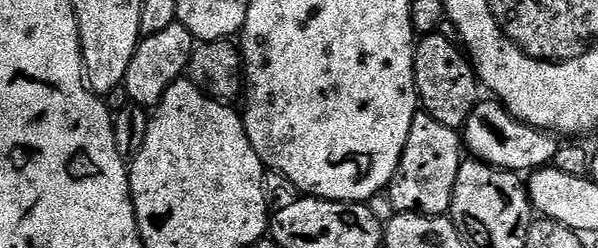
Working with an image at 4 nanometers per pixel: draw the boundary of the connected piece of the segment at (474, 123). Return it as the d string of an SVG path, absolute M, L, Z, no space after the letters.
M499 101L484 102L477 102L462 128L462 143L471 158L503 171L517 173L533 173L553 162L562 146L561 140L553 132L540 131L524 120L514 118Z

